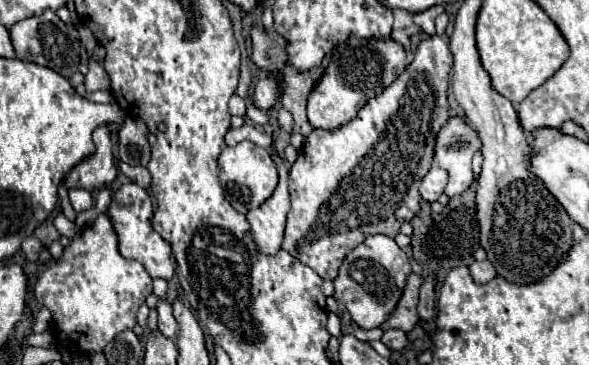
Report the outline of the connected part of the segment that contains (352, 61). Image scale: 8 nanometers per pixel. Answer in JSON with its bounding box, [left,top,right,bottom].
[307,36,407,130]

